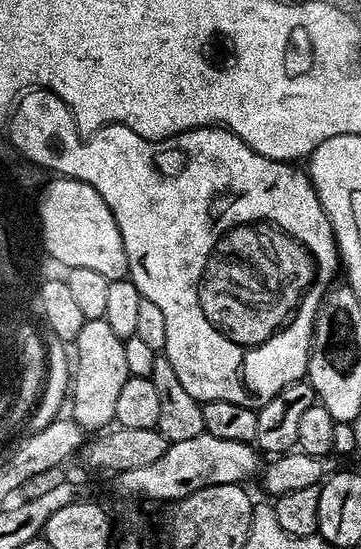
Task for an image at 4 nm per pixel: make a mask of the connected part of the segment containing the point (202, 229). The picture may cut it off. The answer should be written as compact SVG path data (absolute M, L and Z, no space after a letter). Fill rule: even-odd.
M106 124L95 133L103 136L103 144L99 144L99 148L103 148L107 164L103 164L103 168L67 168L67 178L93 186L93 190L101 194L105 206L109 206L121 230L121 242L125 242L127 276L135 283L143 299L157 302L161 314L165 314L165 355L169 362L173 362L173 371L177 378L181 378L181 386L185 386L185 390L200 402L237 402L237 406L258 410L281 394L285 386L302 381L307 375L311 335L315 316L319 313L319 300L303 300L303 295L315 284L316 297L326 296L332 287L335 271L341 268L333 226L321 206L319 195L315 193L310 175L306 171L298 172L295 169L298 167L286 160L270 160L257 154L248 144L241 142L241 138L218 126L194 128L191 132L170 136L168 140L146 140L124 124Z

